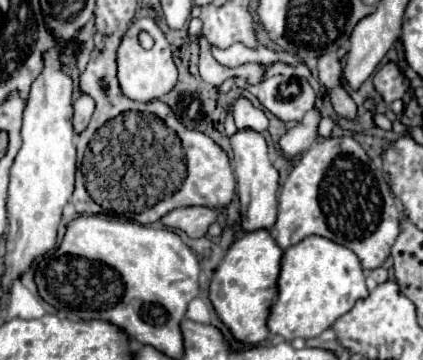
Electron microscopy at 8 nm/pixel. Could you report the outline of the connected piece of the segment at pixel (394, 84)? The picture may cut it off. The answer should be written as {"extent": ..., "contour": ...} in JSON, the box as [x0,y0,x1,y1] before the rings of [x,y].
{"extent":[373,61,407,105],"contour":[[[393,61],[381,65],[373,73],[373,87],[375,87],[375,93],[381,95],[381,99],[387,105],[391,105],[395,99],[405,97],[405,91],[407,91],[405,83],[403,83],[403,75]]]}

